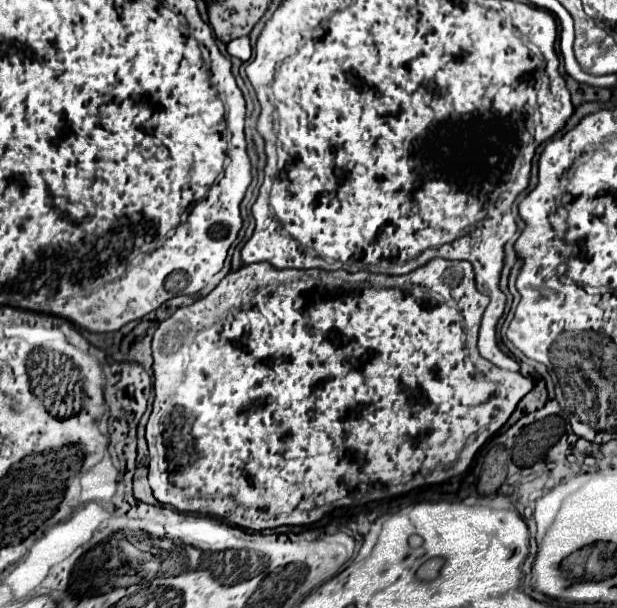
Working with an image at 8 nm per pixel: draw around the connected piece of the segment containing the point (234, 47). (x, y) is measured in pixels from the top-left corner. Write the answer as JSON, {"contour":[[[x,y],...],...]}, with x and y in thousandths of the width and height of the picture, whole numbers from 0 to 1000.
{"contour":[[[395,59],[395,63],[386,63],[386,66],[376,66],[376,69],[370,72],[370,89],[389,95],[392,102],[399,102],[399,99],[405,95],[405,89],[408,89],[408,82],[405,82],[405,66],[402,66],[399,59]]]}

